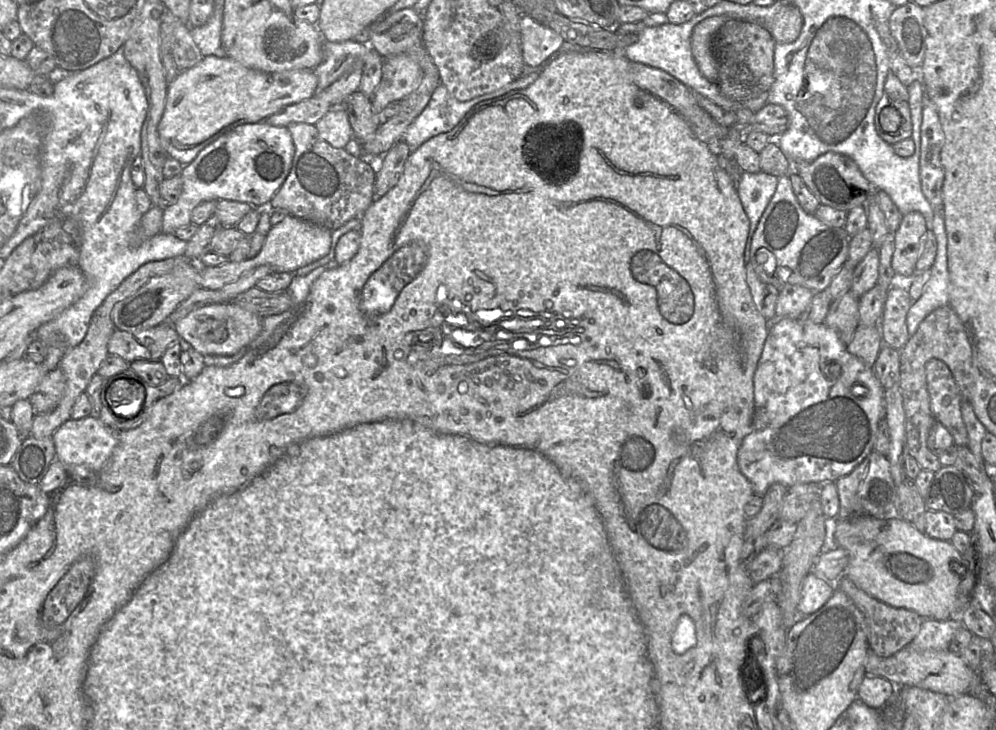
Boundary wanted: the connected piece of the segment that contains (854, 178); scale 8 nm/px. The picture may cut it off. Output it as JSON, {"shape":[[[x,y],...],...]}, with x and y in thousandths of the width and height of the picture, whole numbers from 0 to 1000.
{"shape":[[[830,208],[815,222],[798,222],[796,230],[804,241],[823,279],[849,289],[868,281],[878,259],[852,214]]]}

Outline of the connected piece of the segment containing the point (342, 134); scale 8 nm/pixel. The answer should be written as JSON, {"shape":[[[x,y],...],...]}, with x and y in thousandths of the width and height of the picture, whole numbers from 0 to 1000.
{"shape":[[[343,145],[331,149],[316,168],[316,174],[321,188],[336,203],[346,203],[356,189],[349,158]]]}

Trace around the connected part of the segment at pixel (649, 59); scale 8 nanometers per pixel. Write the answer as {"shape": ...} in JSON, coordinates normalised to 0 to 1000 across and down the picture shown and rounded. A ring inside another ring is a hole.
{"shape":[[[699,19],[695,26],[686,33],[669,32],[658,37],[648,37],[641,45],[641,55],[627,67],[627,77],[633,85],[641,85],[657,93],[664,95],[689,116],[695,126],[699,126],[716,138],[724,148],[739,152],[747,148],[744,141],[736,140],[728,133],[720,115],[713,112],[703,99],[694,67],[694,49],[697,37],[710,25],[707,19]]]}

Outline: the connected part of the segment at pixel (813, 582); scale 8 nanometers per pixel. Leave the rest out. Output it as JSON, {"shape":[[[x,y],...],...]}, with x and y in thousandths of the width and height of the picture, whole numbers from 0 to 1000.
{"shape":[[[813,782],[806,793],[800,836],[807,842],[815,841],[834,819],[838,807],[838,797],[831,797]]]}

